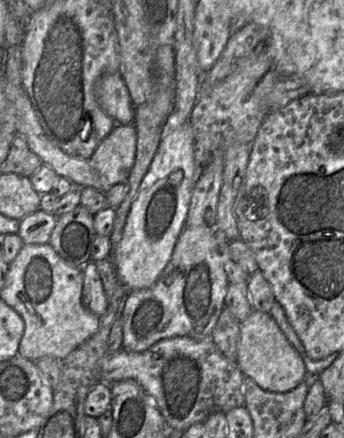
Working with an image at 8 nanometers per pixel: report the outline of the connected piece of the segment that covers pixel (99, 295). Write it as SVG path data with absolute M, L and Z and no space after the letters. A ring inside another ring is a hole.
M88 262L82 267L83 289L82 303L91 313L101 317L107 310L109 301L98 273L95 262Z

